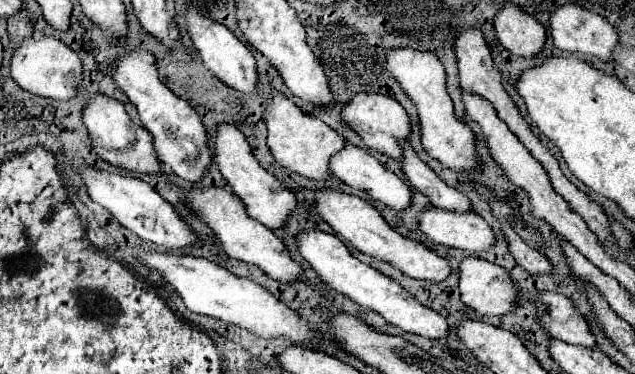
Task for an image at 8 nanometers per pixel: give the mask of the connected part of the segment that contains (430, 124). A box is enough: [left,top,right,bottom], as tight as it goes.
[387,48,483,178]

